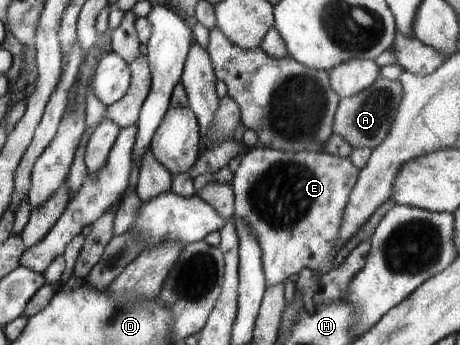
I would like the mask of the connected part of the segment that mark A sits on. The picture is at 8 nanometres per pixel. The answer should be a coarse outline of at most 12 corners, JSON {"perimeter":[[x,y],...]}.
{"perimeter":[[378,77],[342,98],[334,134],[374,151],[401,108],[399,81]]}

